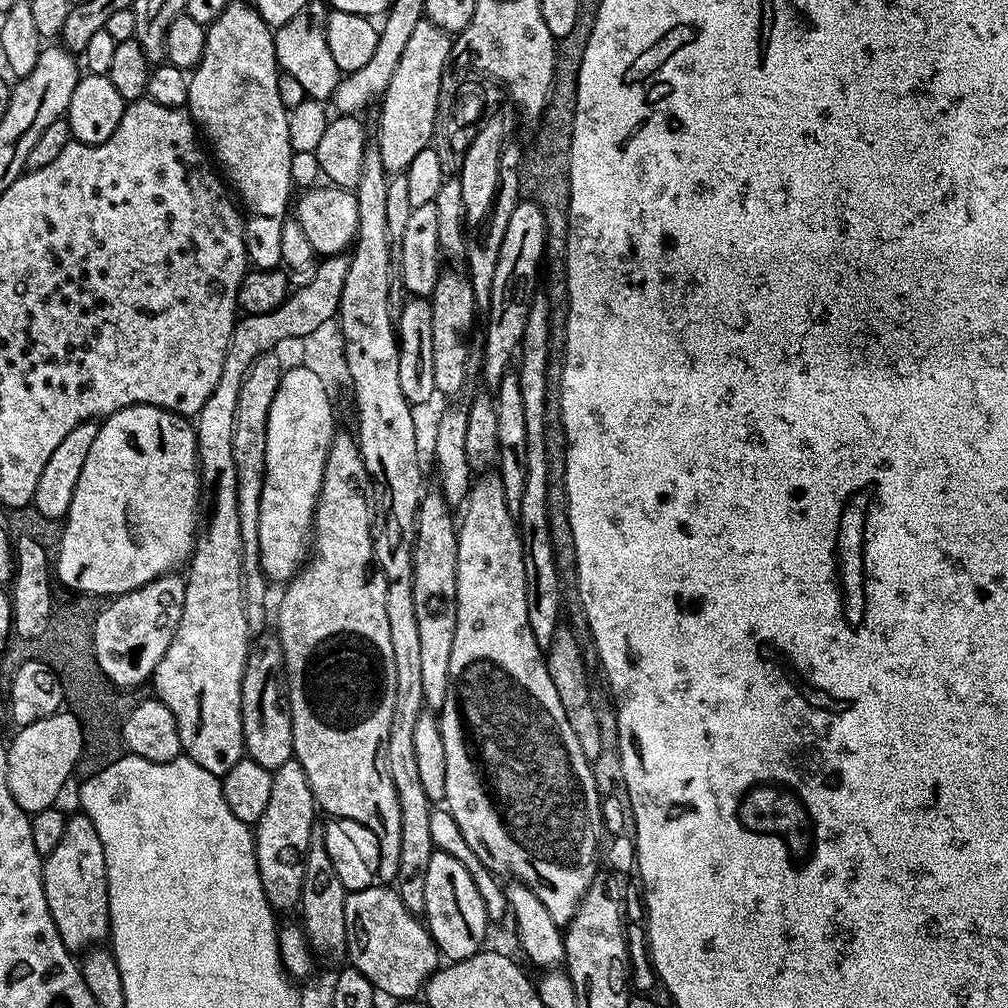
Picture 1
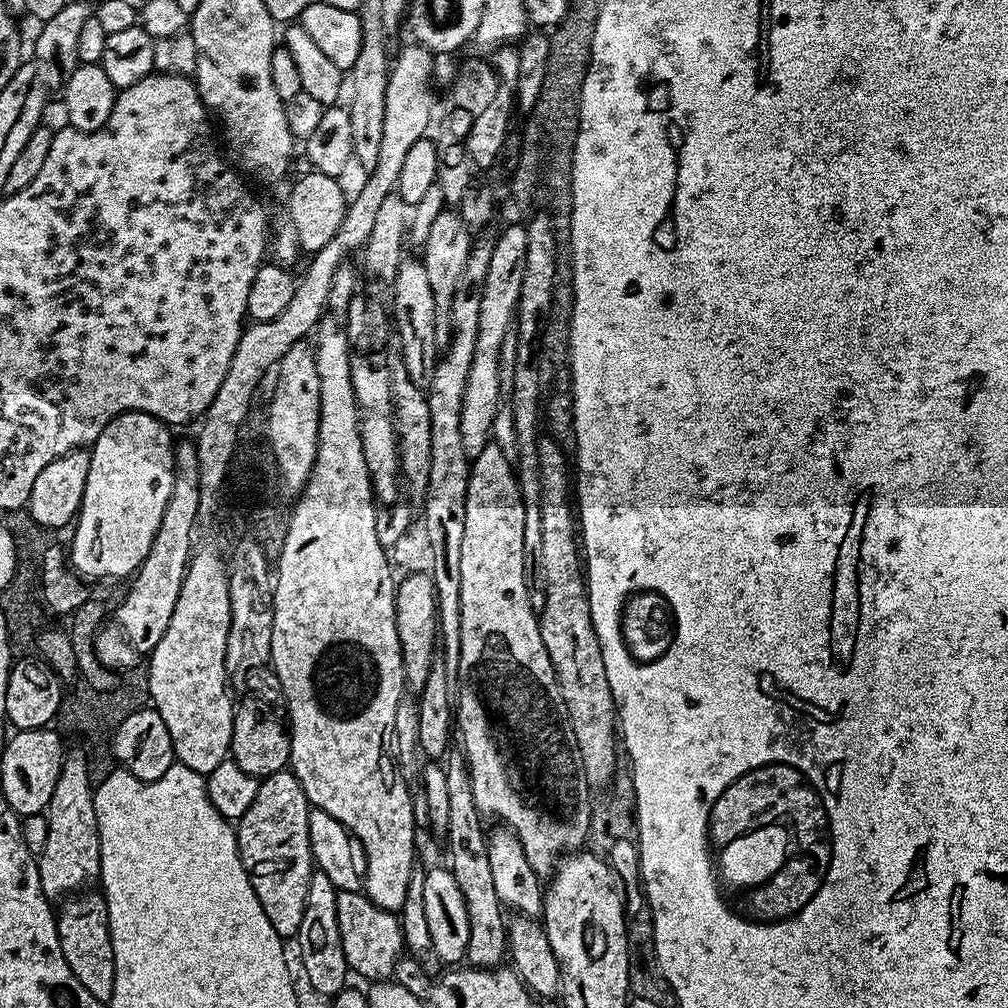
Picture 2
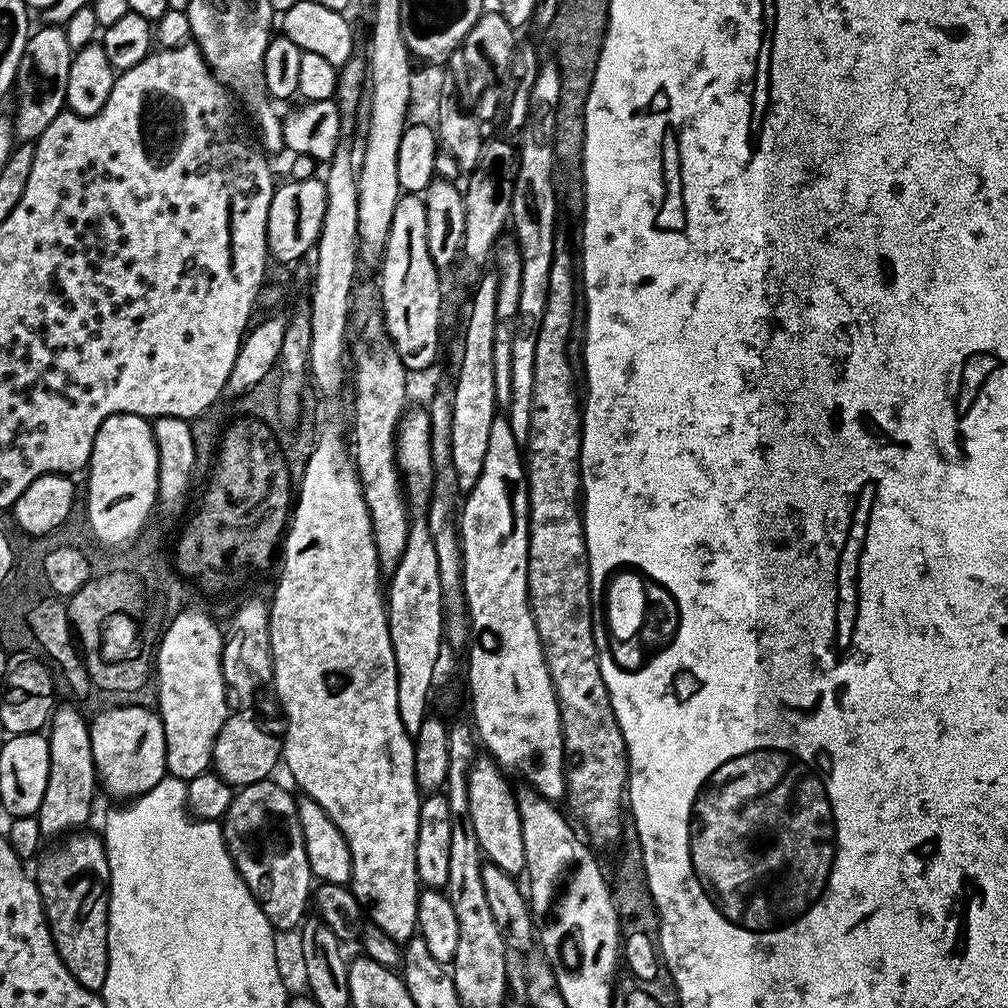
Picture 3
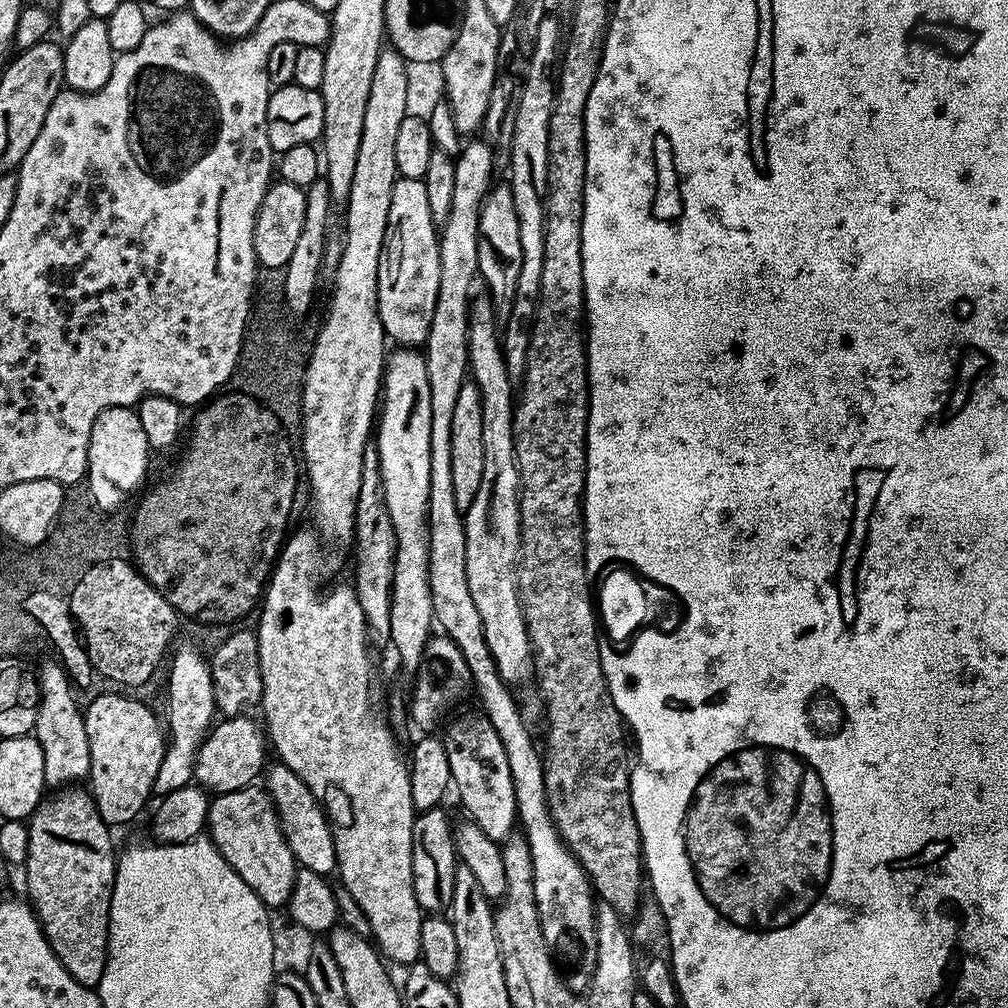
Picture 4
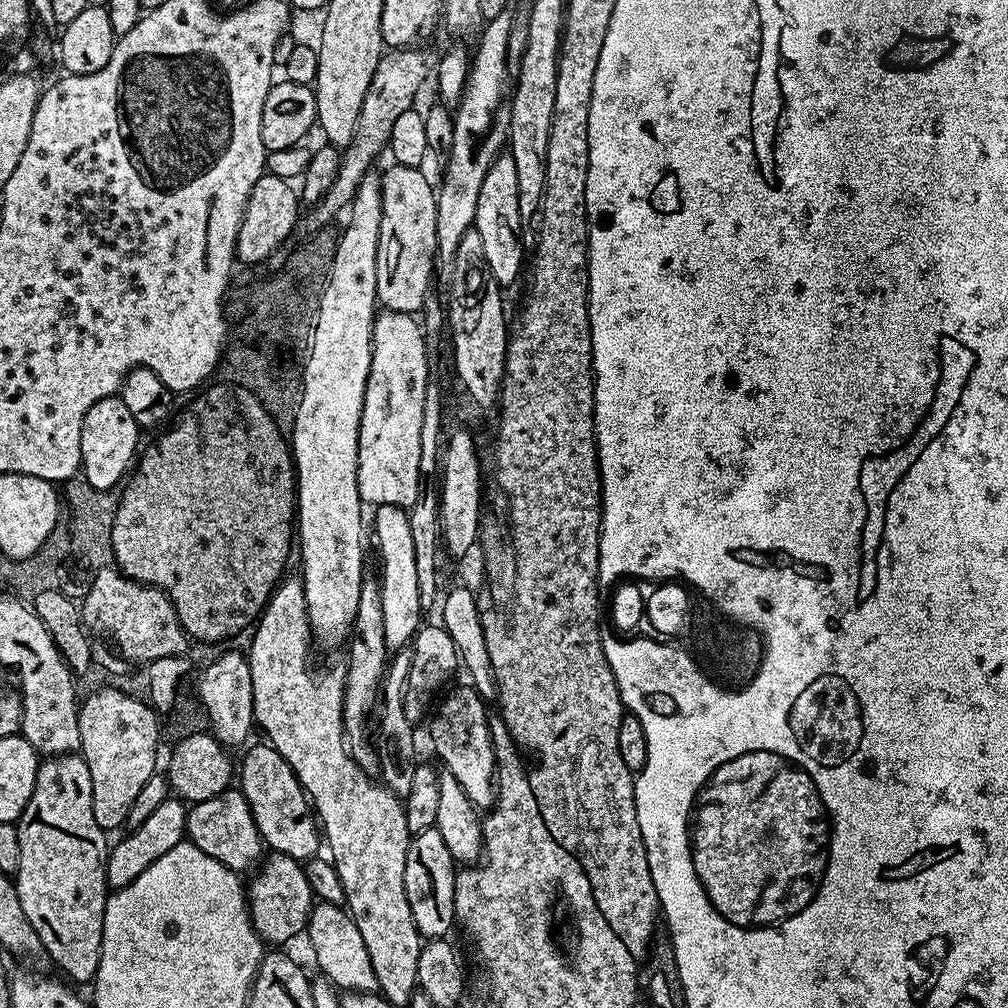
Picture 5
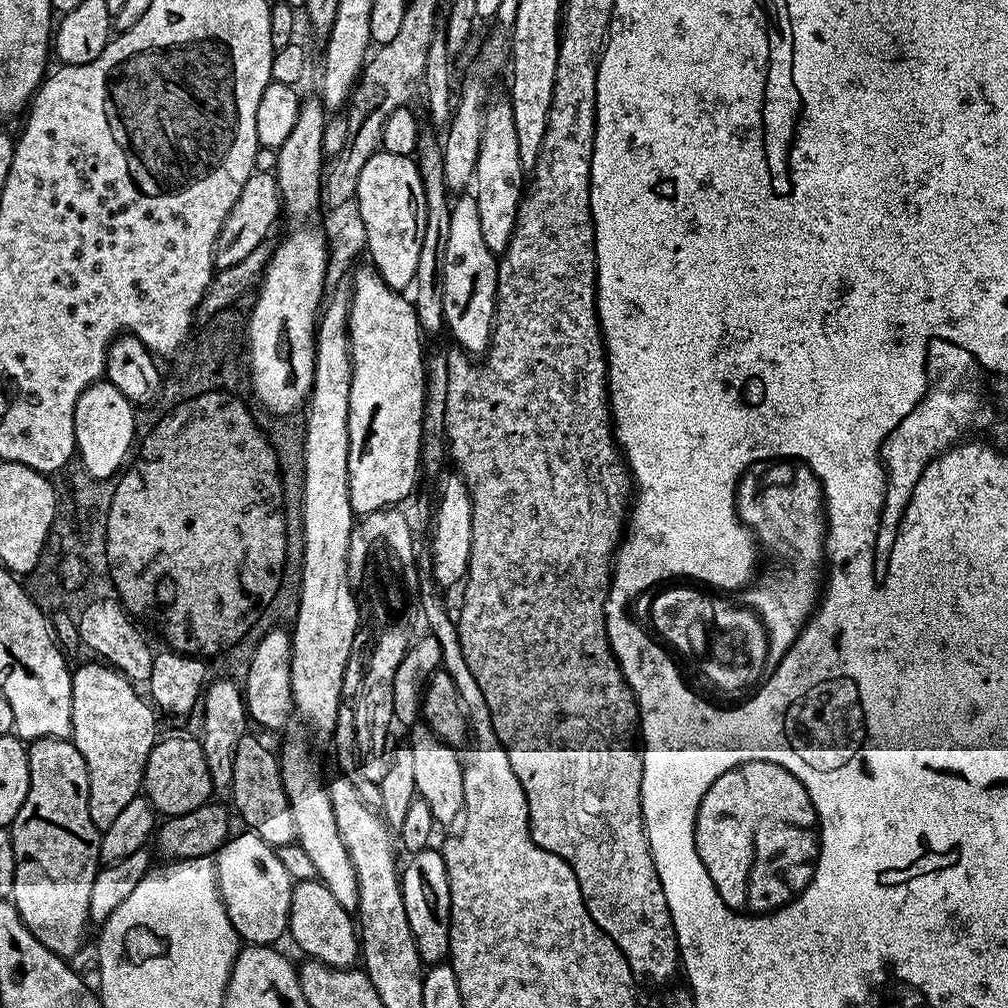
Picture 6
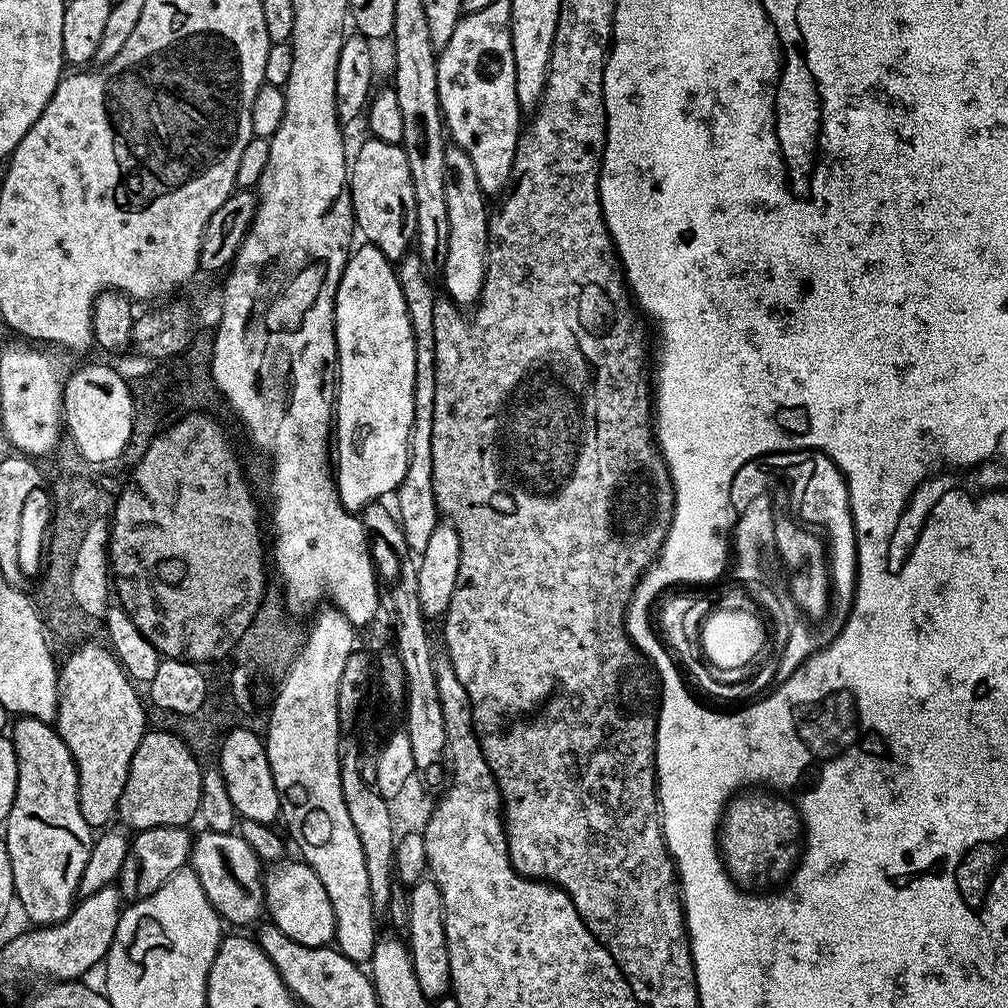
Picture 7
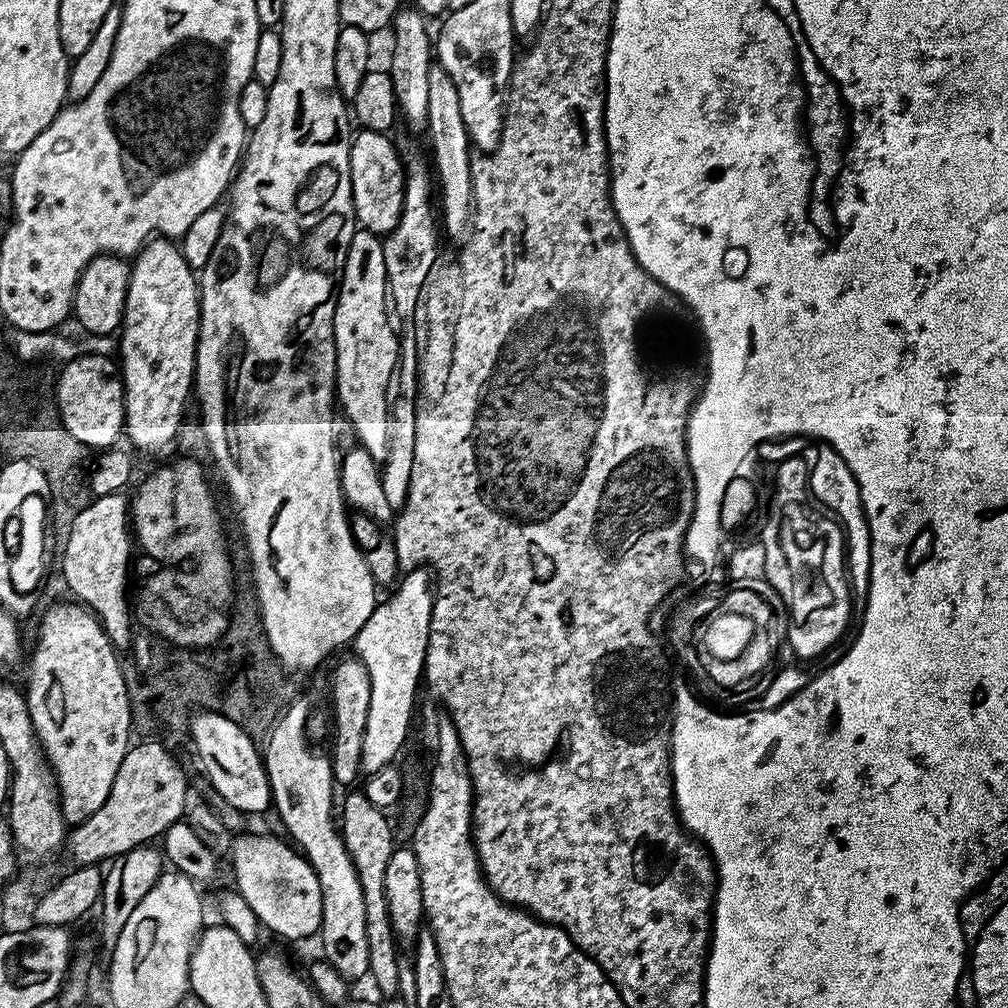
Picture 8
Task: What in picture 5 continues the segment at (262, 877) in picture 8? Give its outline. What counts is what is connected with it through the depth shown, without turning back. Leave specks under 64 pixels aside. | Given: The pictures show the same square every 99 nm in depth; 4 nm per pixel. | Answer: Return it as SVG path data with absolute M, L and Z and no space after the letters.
M323 902L317 903L308 919L306 935L317 954L316 968L327 976L328 981L335 984L337 989L343 990L345 993L375 993L377 991L378 978L374 978L374 966L370 966L370 954L366 954L366 942L362 942L362 934L358 931L358 926L343 907Z

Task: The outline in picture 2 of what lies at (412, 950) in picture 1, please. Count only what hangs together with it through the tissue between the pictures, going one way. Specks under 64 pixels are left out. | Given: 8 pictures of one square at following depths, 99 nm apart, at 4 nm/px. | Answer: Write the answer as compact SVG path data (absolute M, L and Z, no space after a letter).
M337 891L338 926L342 934L342 950L353 973L365 976L368 982L386 980L393 975L395 964L405 951L404 935L400 929L397 913L387 912L378 906L363 891Z

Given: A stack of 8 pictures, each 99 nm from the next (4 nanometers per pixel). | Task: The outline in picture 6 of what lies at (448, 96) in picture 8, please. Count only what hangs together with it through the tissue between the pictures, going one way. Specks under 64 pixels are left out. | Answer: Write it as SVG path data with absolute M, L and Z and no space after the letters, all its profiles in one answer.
M464 194L457 200L451 205L450 235L446 245L445 289L442 299L444 322L447 331L452 331L453 338L461 344L457 345L465 353L484 354L492 342L496 318L498 256L482 239L482 225L478 219L478 202L475 195Z

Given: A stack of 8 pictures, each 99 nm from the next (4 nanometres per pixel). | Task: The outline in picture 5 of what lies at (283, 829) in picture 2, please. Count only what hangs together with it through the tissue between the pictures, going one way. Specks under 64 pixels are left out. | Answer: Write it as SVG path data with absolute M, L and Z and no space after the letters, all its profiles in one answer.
M229 790L221 796L206 798L191 805L188 810L186 836L190 843L202 850L202 854L218 858L218 862L222 862L237 874L244 874L247 868L255 869L266 852L264 839L261 838L258 826L254 822L254 814L246 802L244 793L239 790Z

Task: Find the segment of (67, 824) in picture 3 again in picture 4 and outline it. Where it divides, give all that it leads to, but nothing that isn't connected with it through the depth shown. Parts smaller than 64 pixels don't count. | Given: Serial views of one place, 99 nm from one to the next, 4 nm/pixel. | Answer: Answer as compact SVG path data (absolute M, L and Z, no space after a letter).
M60 662L48 664L39 669L40 709L34 735L42 746L44 759L44 782L49 789L59 790L65 786L75 785L85 779L90 770L90 742L86 738L84 712L76 705L77 693L65 667Z

